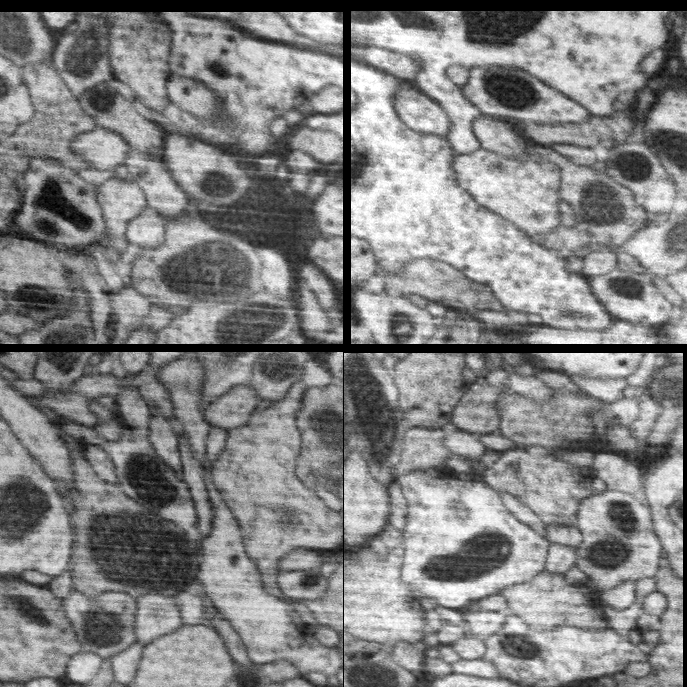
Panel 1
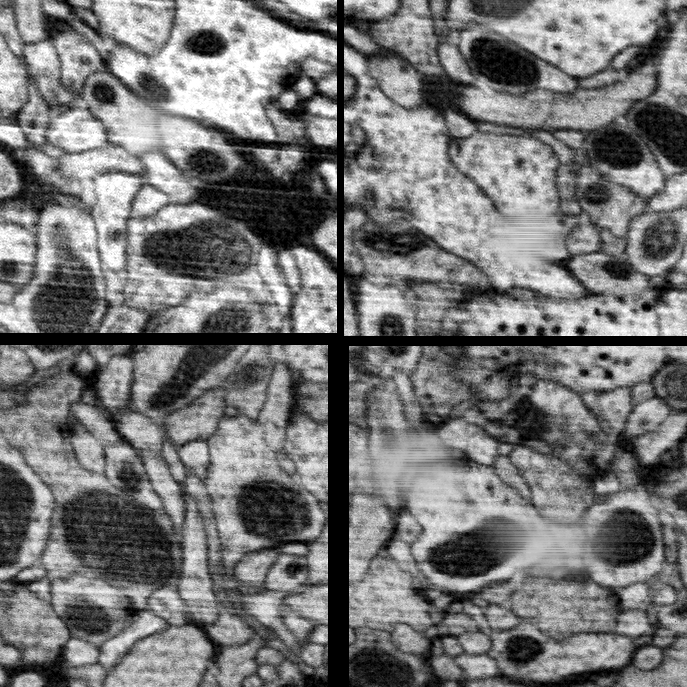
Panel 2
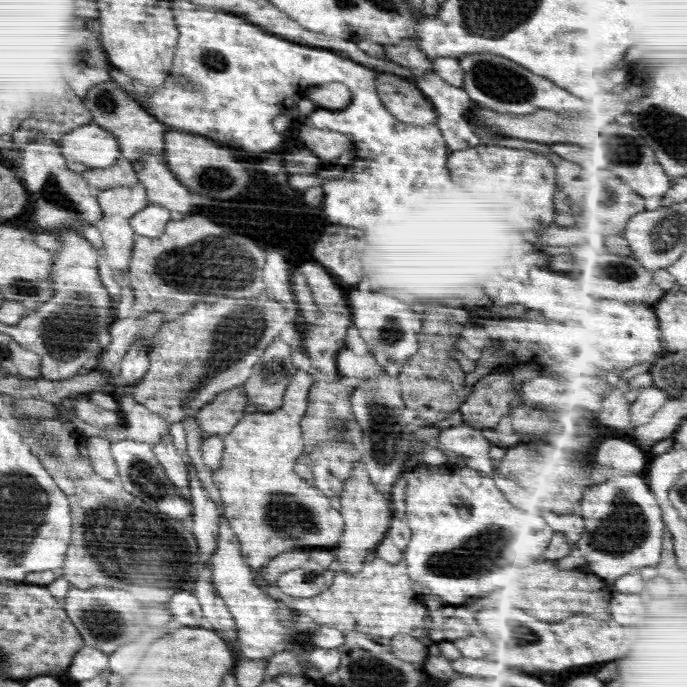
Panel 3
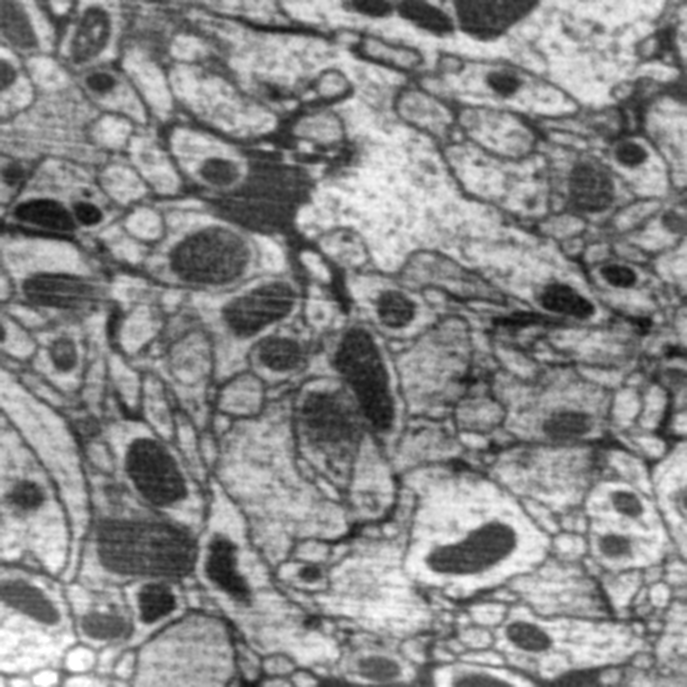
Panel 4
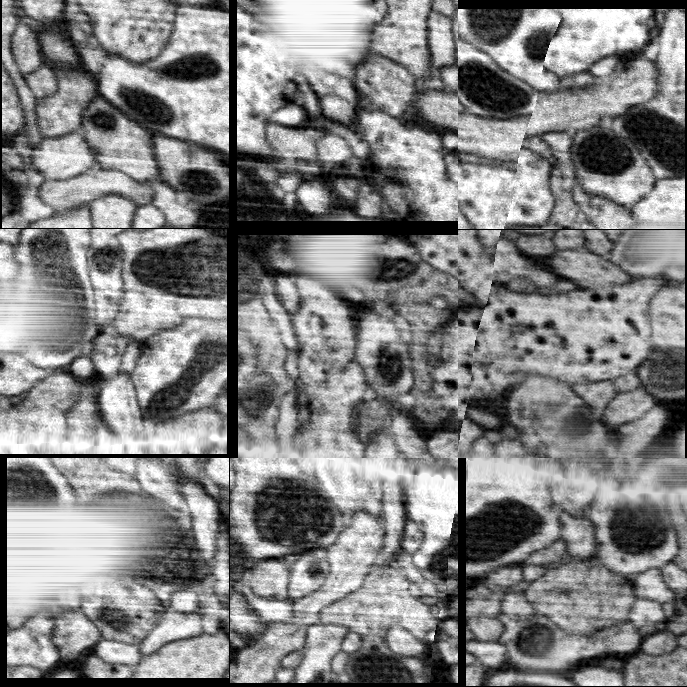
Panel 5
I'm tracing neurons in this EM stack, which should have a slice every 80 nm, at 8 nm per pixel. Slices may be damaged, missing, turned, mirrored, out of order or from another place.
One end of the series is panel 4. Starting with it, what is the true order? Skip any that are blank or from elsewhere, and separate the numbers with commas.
4, 1, 3, 2, 5

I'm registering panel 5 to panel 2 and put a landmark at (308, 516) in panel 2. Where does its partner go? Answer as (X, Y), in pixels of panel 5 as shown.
(330, 523)

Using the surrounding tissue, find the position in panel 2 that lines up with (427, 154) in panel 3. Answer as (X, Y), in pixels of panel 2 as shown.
(428, 140)

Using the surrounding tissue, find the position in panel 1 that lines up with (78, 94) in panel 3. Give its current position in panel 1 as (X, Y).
(78, 100)

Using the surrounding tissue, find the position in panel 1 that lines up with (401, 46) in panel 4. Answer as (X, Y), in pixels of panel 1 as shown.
(408, 57)

